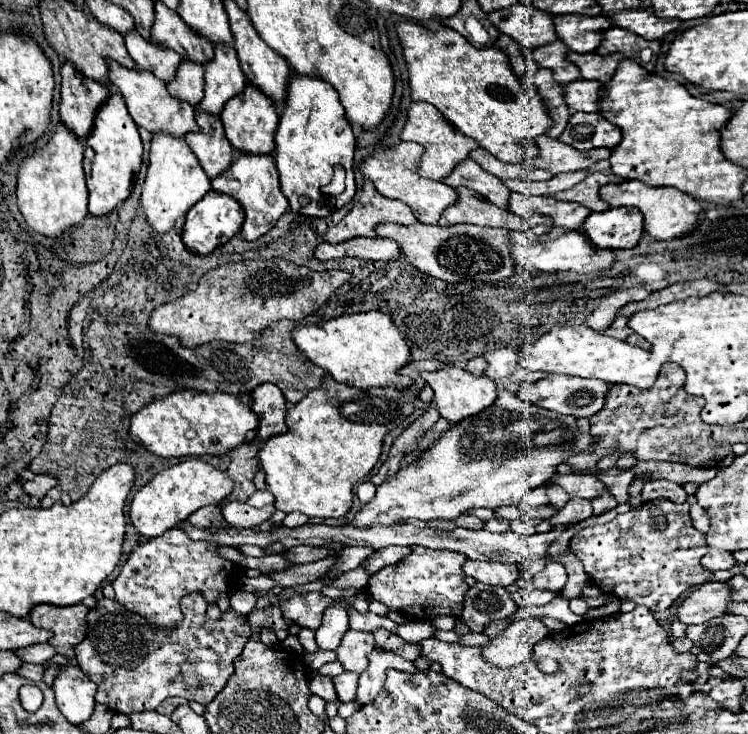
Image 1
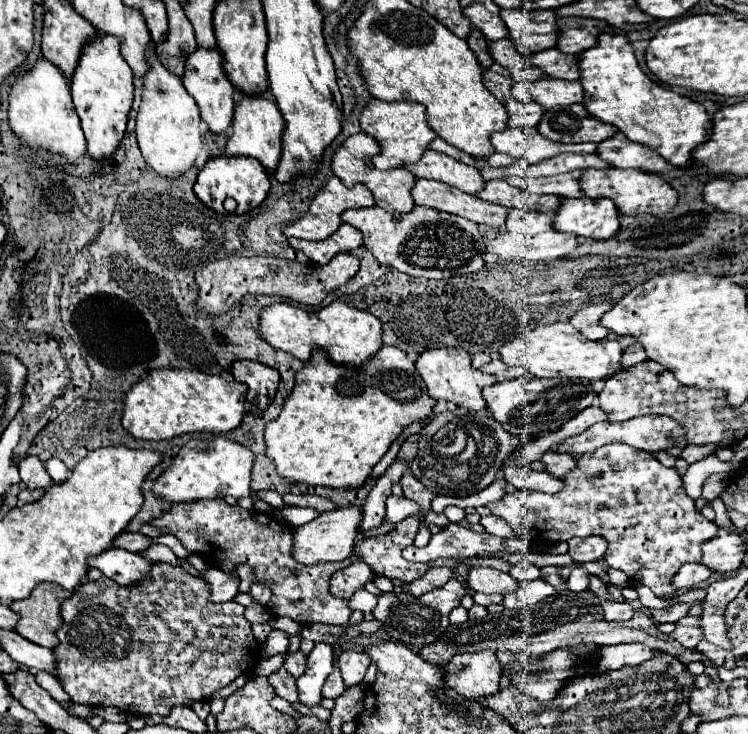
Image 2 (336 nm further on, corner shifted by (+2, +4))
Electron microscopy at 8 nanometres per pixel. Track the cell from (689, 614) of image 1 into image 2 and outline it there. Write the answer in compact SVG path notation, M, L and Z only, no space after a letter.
M677 603L677 605L671 605L671 607L665 607L665 609L653 609L651 611L651 617L657 621L657 623L675 623L679 621L681 617L685 617L689 611L689 607L685 603Z

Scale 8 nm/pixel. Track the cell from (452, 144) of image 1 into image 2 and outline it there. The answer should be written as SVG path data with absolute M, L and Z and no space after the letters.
M369 99L365 109L361 111L359 117L361 131L367 135L373 135L373 139L379 143L381 153L371 157L373 167L377 169L393 169L393 167L403 167L409 163L417 163L427 149L429 141L433 141L437 135L427 127L425 123L425 105L419 103L409 103L409 101L379 101L379 99Z

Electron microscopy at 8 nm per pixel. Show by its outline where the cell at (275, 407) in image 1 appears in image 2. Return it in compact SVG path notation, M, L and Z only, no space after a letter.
M241 359L233 363L231 373L237 381L247 385L249 403L253 403L257 409L269 407L269 403L273 401L277 393L277 385L279 385L279 373L273 367L267 367L257 361Z

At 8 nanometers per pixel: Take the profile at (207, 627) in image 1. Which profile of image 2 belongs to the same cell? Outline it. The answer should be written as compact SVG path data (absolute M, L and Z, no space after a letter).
M171 563L153 565L153 571L149 571L149 579L145 579L145 583L135 583L133 587L121 587L121 585L113 583L107 577L101 577L97 581L85 581L85 583L81 583L75 589L73 597L65 599L63 605L61 605L63 625L57 629L59 645L53 649L57 671L53 675L59 679L59 683L63 685L65 693L71 697L73 703L89 705L89 707L113 705L113 707L119 707L123 713L137 713L137 715L153 715L153 713L157 713L157 715L165 717L165 715L169 715L173 705L193 705L195 701L207 699L217 689L227 687L239 675L247 673L247 667L251 667L255 663L257 641L255 641L255 637L251 633L251 623L243 617L243 611L245 611L245 607L235 603L235 601L227 601L227 603L219 603L219 605L211 603L209 601L209 585L201 577L193 577L193 575L185 573L181 567L171 565Z

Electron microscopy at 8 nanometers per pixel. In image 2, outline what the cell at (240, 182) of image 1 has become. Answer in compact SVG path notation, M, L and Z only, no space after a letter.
M269 93L257 95L249 99L249 95L241 95L235 107L233 123L231 123L231 137L227 141L227 155L247 155L263 163L263 167L273 173L273 167L277 167L281 157L281 137L285 129L285 119L277 107L277 103L271 99Z

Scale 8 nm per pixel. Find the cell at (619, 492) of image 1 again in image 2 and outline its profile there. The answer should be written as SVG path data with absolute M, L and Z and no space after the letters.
M549 449L543 453L541 457L541 463L545 467L547 473L551 473L553 477L563 477L567 475L569 471L573 471L577 467L577 463L573 461L571 455L565 455L565 453L559 453L555 449Z

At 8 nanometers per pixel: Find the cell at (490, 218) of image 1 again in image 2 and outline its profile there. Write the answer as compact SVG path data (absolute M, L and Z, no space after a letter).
M417 179L411 189L411 197L413 197L415 205L453 213L453 215L465 217L473 223L485 223L495 229L505 229L505 217L509 211L507 207L485 203L479 197L463 193L441 181Z

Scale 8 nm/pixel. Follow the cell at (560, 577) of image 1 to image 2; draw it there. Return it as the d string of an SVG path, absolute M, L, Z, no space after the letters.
M543 579L527 581L527 583L521 583L515 593L509 593L503 597L503 607L511 609L511 611L527 609L527 607L533 607L535 603L543 601L545 597L553 595L553 591L555 591L555 587L551 587Z

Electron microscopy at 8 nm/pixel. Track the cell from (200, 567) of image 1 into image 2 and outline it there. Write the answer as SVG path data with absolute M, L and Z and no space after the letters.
M109 547L101 555L93 555L93 559L89 559L89 567L99 569L105 577L113 579L115 583L121 583L123 587L145 579L151 565L153 563L141 557L139 553L115 547Z

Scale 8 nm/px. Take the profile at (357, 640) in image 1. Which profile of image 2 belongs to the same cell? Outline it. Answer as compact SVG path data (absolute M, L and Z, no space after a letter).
M349 649L349 651L343 651L339 655L337 663L339 663L339 671L343 675L345 685L353 687L353 685L359 685L363 681L363 675L365 675L371 661L363 651Z

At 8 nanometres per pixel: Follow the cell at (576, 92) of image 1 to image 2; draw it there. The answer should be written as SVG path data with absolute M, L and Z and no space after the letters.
M547 77L535 83L527 83L525 89L529 91L531 99L545 109L583 101L583 87L579 81L561 81Z

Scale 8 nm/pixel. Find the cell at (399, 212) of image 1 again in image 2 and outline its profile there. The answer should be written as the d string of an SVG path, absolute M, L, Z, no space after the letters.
M335 175L327 177L327 183L323 189L319 189L319 193L313 197L305 217L299 217L295 223L289 223L283 227L285 237L297 237L297 239L307 239L307 241L323 241L327 239L331 233L337 231L337 227L341 225L341 213L347 209L361 209L361 207L373 207L375 199L371 195L371 191L363 185L355 185L355 187L345 187Z

